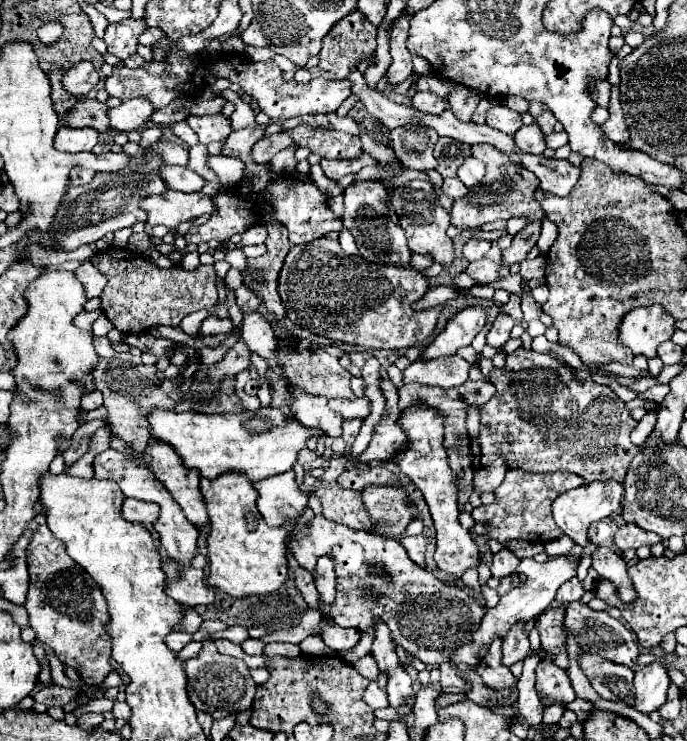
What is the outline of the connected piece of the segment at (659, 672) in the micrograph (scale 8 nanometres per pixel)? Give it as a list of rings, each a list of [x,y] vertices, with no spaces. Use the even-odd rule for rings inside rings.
[[[654,661],[634,673],[634,709],[640,713],[658,711],[666,703],[670,677],[666,669]]]

